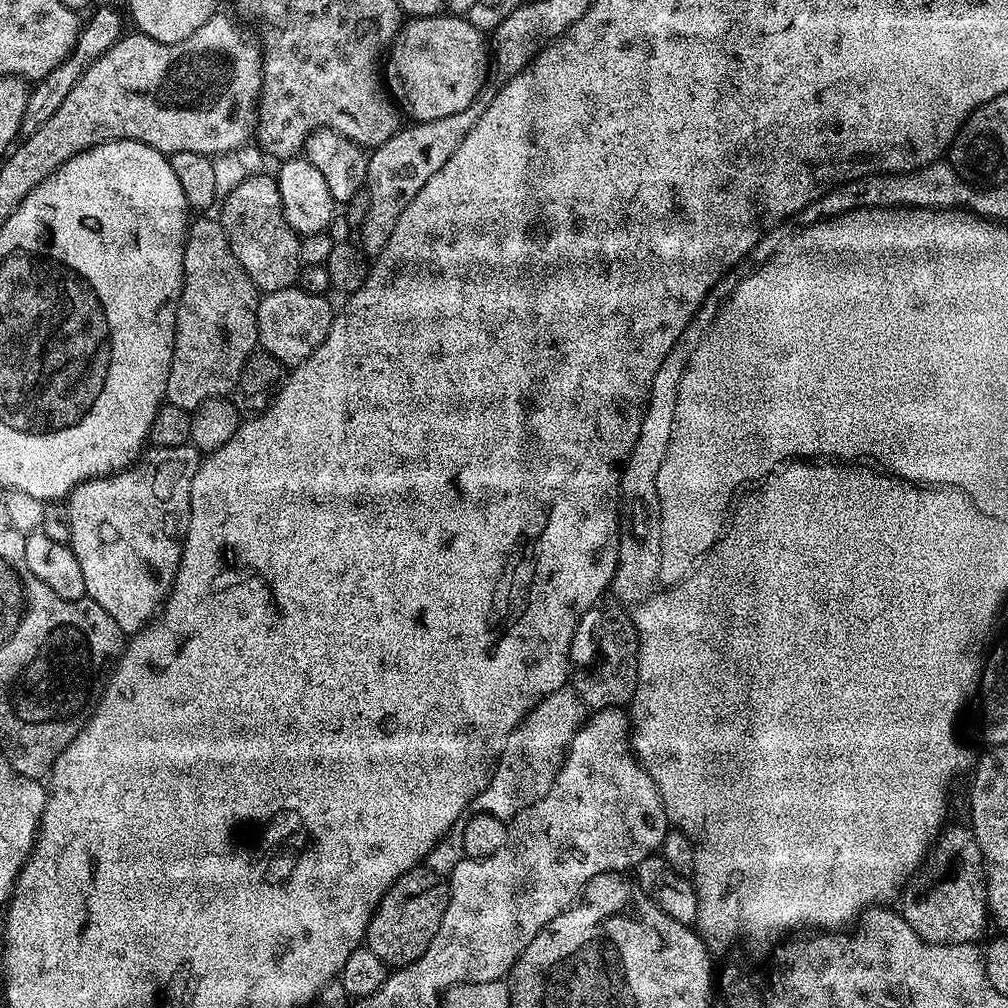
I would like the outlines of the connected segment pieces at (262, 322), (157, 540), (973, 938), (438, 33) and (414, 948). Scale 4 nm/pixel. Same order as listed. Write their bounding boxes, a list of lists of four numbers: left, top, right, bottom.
[[258,286,334,366],[66,442,201,634],[898,827,989,944],[391,14,490,121],[366,866,449,969]]

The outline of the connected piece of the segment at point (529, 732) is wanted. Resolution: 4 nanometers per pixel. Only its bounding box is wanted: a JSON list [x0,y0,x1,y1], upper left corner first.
[475,687,585,822]

